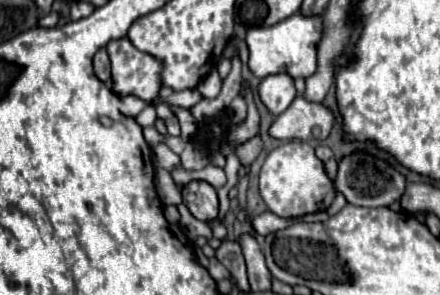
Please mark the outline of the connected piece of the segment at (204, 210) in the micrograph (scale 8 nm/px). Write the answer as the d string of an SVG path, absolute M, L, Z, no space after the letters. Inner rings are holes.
M188 182L182 188L182 198L194 218L202 222L212 222L218 216L218 196L208 182Z

